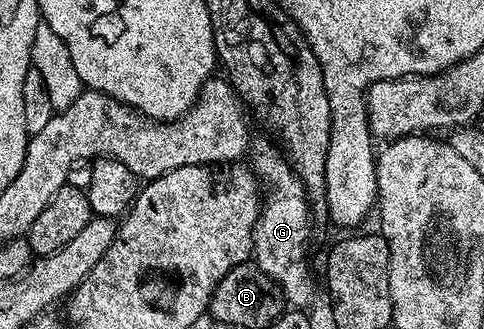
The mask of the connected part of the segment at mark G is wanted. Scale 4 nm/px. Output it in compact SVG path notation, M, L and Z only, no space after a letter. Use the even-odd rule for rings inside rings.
M258 140L250 146L250 167L255 172L257 181L263 182L260 213L252 235L252 256L256 265L280 287L285 301L293 309L308 310L316 300L316 280L308 265L310 204L306 199L304 185L297 180L291 164L279 151L276 152Z

